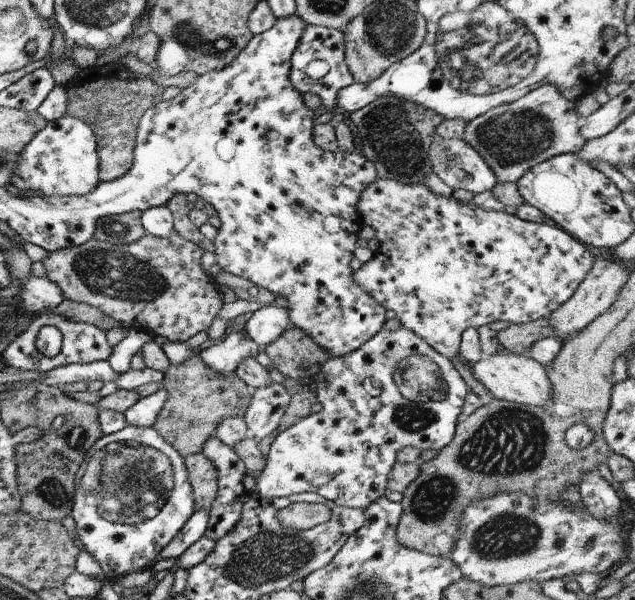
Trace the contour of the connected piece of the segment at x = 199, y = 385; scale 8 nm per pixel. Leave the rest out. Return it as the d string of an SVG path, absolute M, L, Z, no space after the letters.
M192 354L179 364L169 364L163 373L165 401L151 426L183 459L190 454L201 452L202 445L211 437L218 423L228 417L243 418L251 399L251 391L234 374L218 374L207 367L198 355Z

